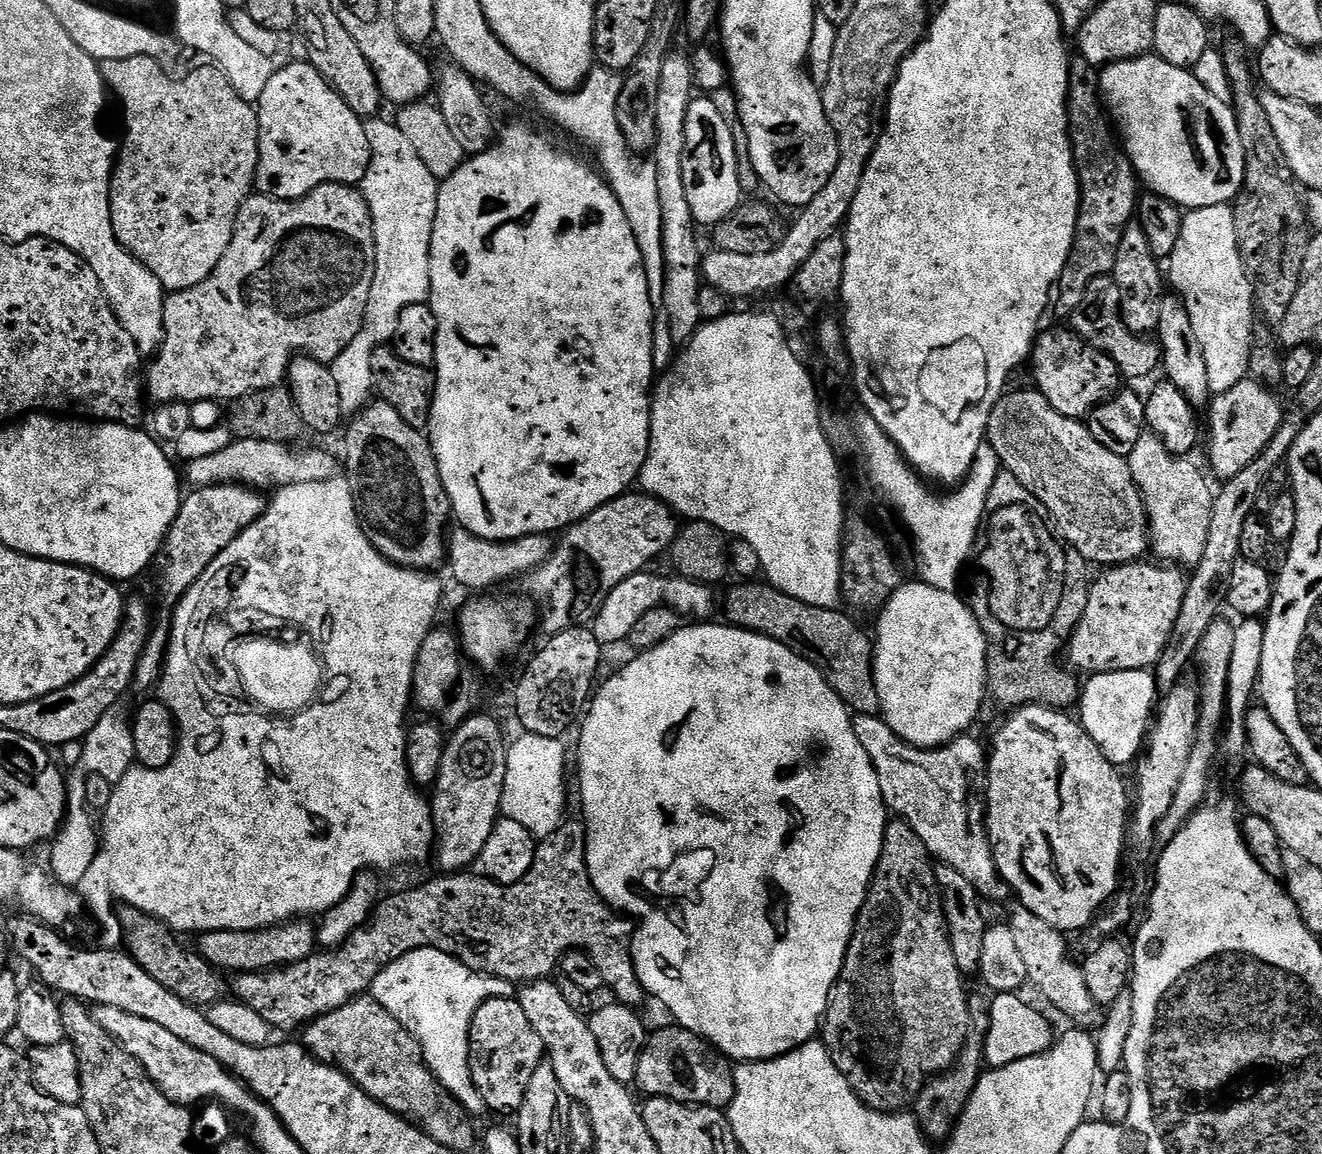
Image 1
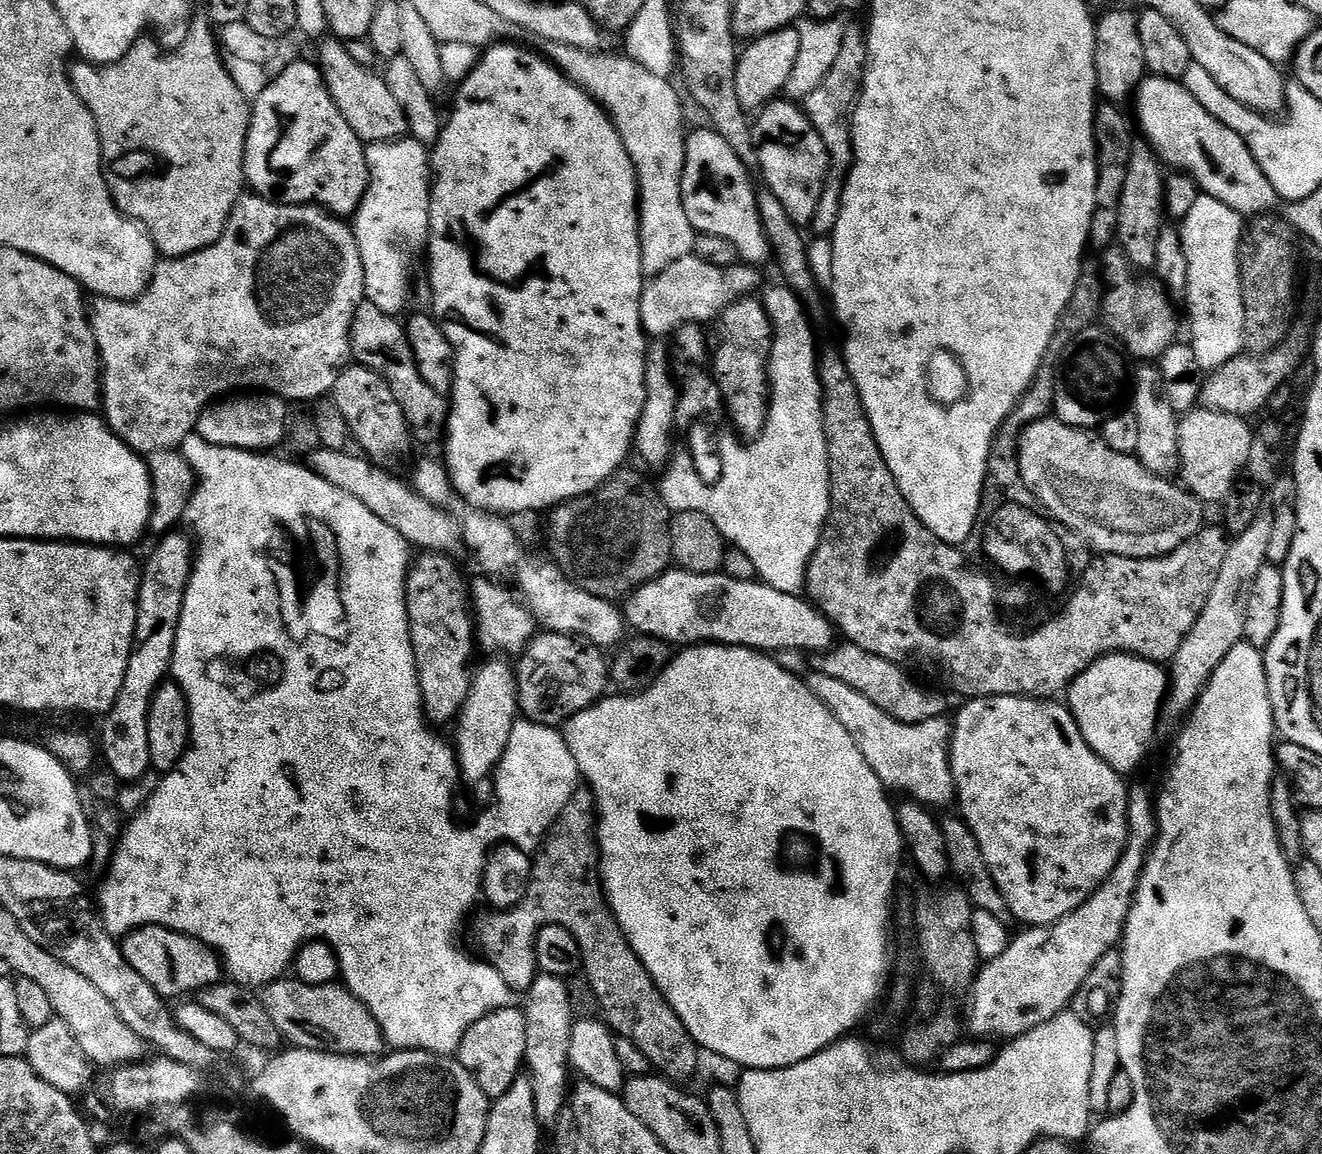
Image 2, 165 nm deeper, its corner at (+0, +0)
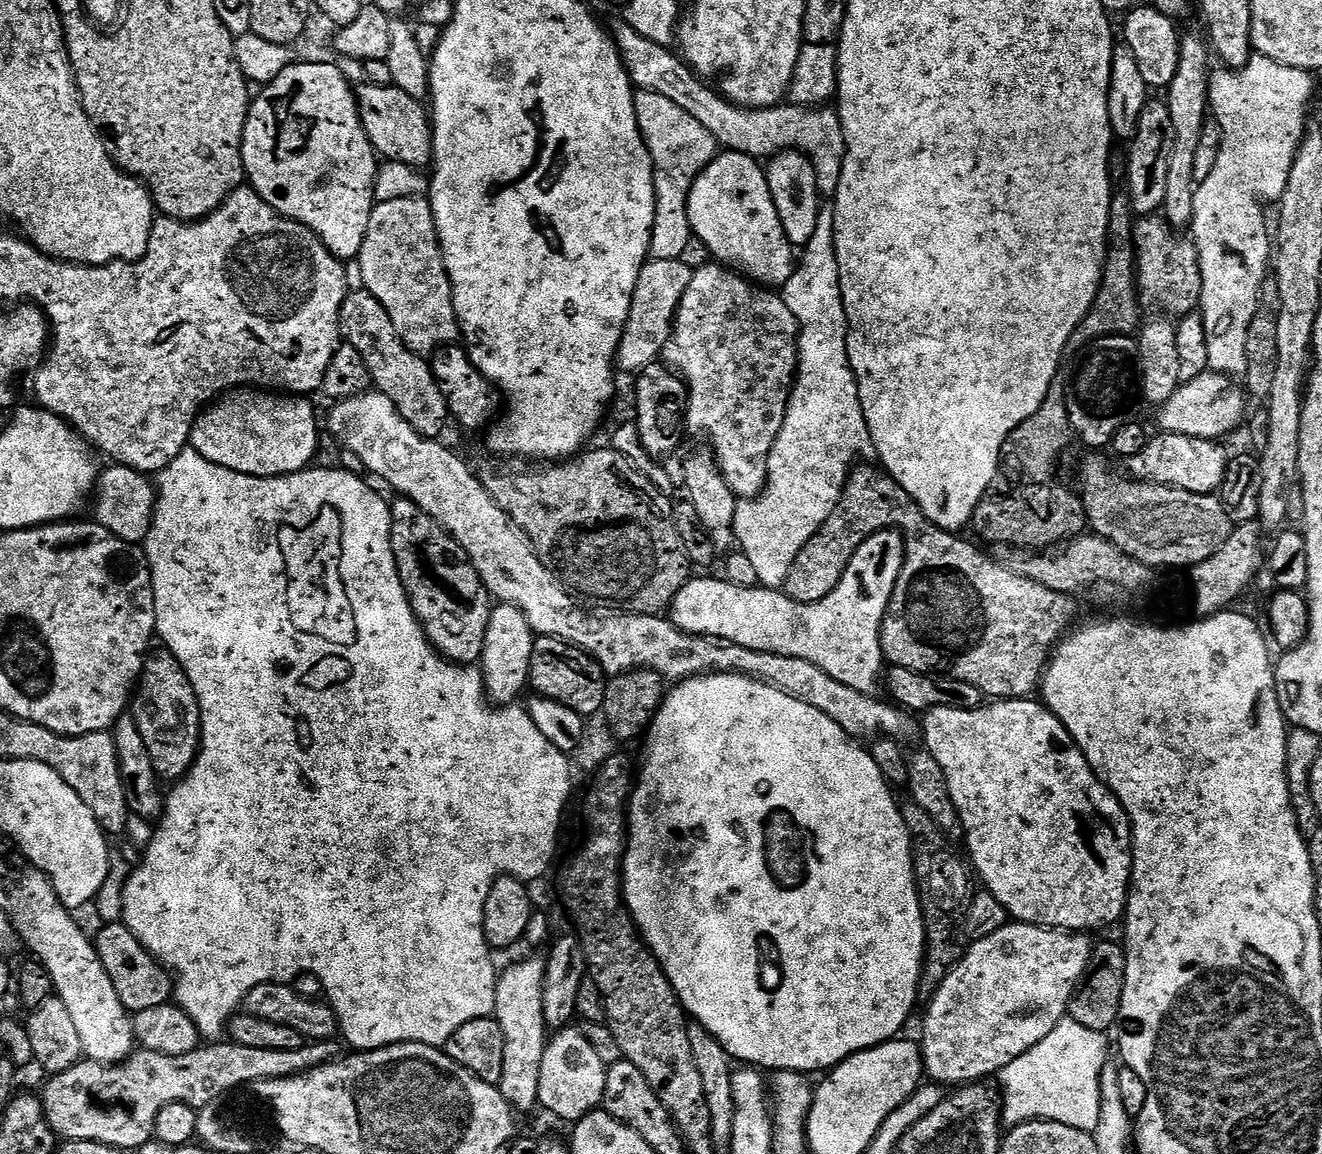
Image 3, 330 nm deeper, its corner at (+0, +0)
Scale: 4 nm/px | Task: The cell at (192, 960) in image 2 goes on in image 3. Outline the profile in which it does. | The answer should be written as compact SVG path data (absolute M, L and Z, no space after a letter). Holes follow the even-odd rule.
M123 922L105 923L101 928L101 932L94 936L96 953L102 958L102 966L106 966L106 974L110 974L110 982L114 982L114 990L118 990L118 998L122 998L122 1006L135 1014L150 1010L150 1006L169 1003L174 996L173 973L138 942Z

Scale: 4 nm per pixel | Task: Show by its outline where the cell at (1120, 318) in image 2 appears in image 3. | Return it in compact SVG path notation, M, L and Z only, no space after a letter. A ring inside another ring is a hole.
M1163 215L1141 216L1134 226L1136 247L1136 287L1145 309L1157 308L1157 313L1172 318L1189 316L1197 311L1202 298L1202 270L1195 243L1173 228Z

